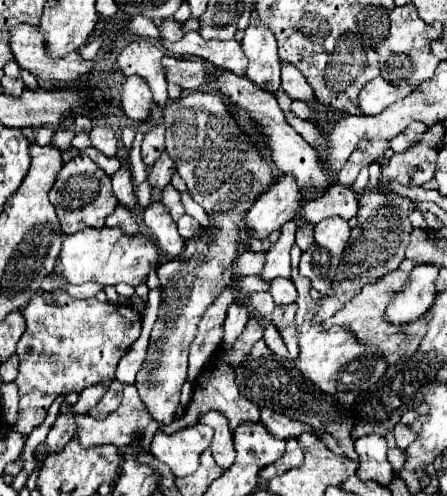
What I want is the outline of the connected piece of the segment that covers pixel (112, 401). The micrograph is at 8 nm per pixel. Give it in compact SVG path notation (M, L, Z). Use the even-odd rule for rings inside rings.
M114 379L110 383L110 389L106 391L106 395L100 399L100 403L96 407L90 409L88 415L94 417L94 419L104 419L106 413L110 415L112 411L116 411L116 407L120 405L120 401L122 401L122 383Z

